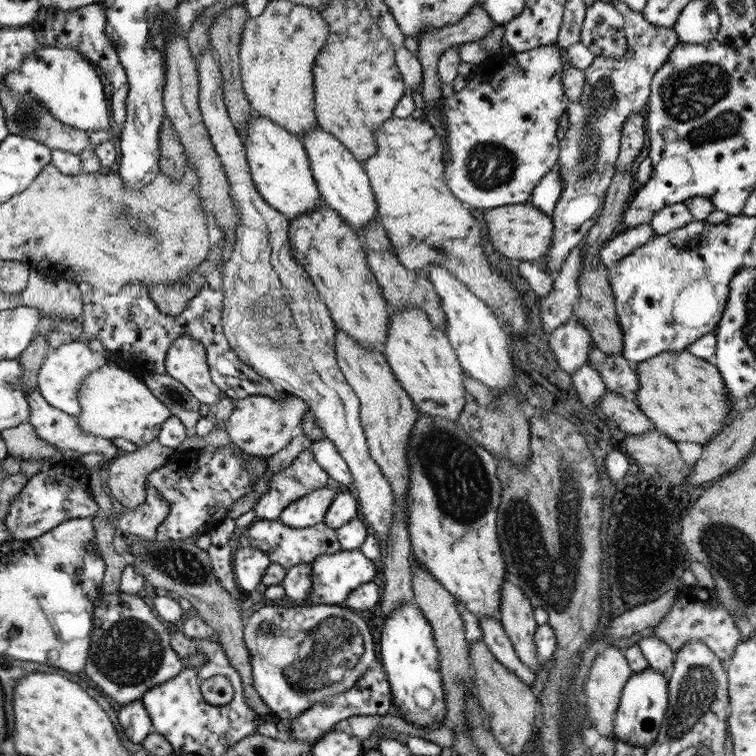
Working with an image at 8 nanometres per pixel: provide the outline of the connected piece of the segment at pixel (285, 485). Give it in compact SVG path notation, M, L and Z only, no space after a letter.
M309 449L303 450L292 464L269 480L269 490L254 503L255 520L276 520L284 507L312 490L326 487L330 475L316 462Z

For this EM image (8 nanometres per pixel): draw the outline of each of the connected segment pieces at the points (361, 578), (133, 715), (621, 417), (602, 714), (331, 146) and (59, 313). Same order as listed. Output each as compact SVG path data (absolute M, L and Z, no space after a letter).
M356 549L319 555L314 562L311 562L311 566L312 592L308 594L308 598L295 602L295 600L286 595L282 600L286 601L284 606L289 607L291 603L305 604L305 602L307 605L340 605L352 591L356 590L360 585L370 582L376 576L380 564L366 557L360 549Z
M142 699L125 704L117 712L118 720L124 728L124 736L134 743L141 743L154 732L154 723Z
M608 391L599 399L605 416L615 421L619 430L632 436L642 436L656 431L654 422L638 408L637 403Z
M613 645L600 649L600 653L596 655L592 667L590 667L589 675L584 685L584 706L586 706L586 715L588 715L590 727L595 728L601 734L602 739L615 738L614 717L616 717L616 709L620 704L622 689L634 673L624 652Z
M318 124L312 132L304 134L301 141L308 155L322 202L340 214L359 235L364 226L368 226L368 222L378 219L378 205L363 164L352 156L338 138L328 134Z
M31 268L29 271L29 281L27 287L17 294L19 306L34 306L34 308L40 308L40 311L46 315L46 317L70 319L70 321L78 321L82 324L82 296L79 294L79 285L74 280L59 280L54 283L46 278L44 272Z

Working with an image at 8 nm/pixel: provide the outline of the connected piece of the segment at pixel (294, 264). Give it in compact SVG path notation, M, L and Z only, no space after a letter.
M205 47L197 61L199 76L199 109L211 136L212 148L218 154L226 172L232 200L240 212L240 221L236 227L236 240L230 247L224 274L222 274L222 328L231 350L252 370L278 389L306 401L309 411L316 415L315 422L323 429L323 434L330 439L340 456L347 462L352 474L353 488L358 491L359 510L375 532L388 542L388 529L392 525L394 496L390 484L385 480L380 466L372 460L369 446L359 416L359 399L346 383L345 377L337 364L335 342L335 324L326 303L321 298L313 280L304 267L293 257L290 241L290 220L279 210L274 210L258 192L250 174L249 162L243 137L237 133L223 100L223 76L216 55L212 48Z

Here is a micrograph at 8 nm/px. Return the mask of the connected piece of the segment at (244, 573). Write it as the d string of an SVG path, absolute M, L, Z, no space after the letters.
M245 543L233 558L233 571L240 588L246 593L256 590L262 584L264 570L270 562L269 556L263 550Z

